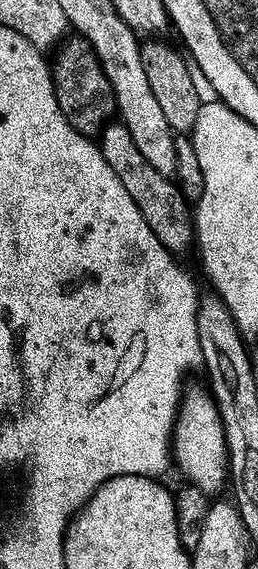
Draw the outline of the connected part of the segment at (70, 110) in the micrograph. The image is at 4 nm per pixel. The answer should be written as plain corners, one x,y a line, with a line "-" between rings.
80,36
71,37
58,47
59,55
56,56
55,62
53,58
57,104
78,134
95,136
112,121
116,113
115,93
107,79
108,71
99,57
92,52
90,44

